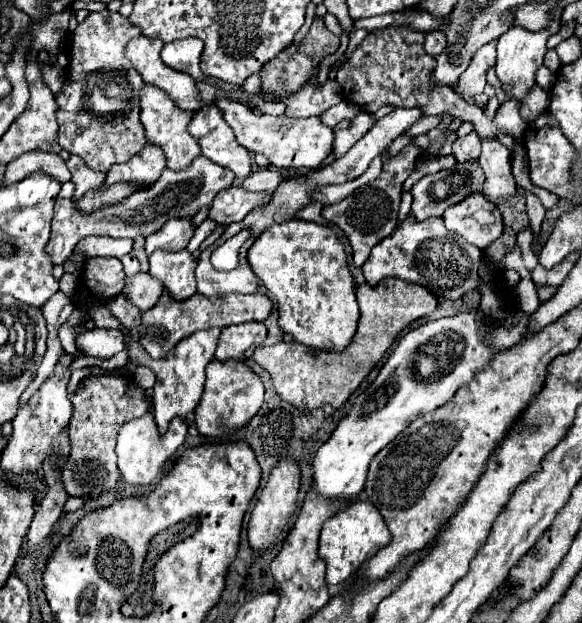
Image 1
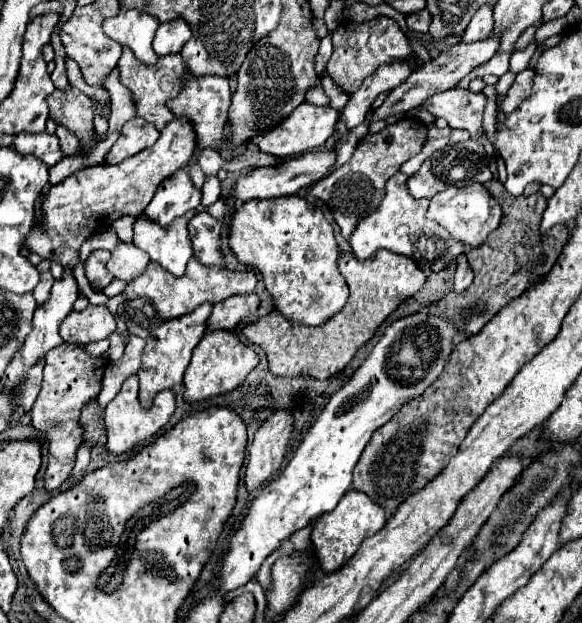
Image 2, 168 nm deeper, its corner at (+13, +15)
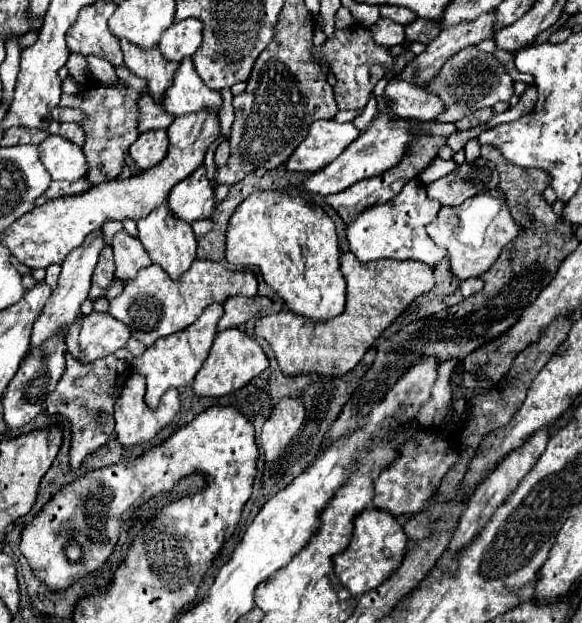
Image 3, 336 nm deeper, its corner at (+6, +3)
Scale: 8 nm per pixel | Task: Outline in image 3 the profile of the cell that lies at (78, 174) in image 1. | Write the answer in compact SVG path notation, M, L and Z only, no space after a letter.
M60 123L58 135L64 135L66 139L70 139L72 143L78 143L78 145L84 143L84 131L80 125L74 125L74 123Z

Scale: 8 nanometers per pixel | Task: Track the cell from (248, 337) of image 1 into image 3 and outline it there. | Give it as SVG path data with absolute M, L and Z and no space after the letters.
M228 297L224 305L224 315L218 321L218 331L230 329L230 327L244 327L248 319L254 315L260 315L262 309L268 309L272 301L268 297Z

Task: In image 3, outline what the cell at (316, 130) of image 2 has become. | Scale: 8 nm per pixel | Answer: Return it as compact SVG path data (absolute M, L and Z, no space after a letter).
M334 119L314 121L308 137L290 155L286 167L292 171L316 173L334 161L358 135L360 131L354 123L336 123Z

